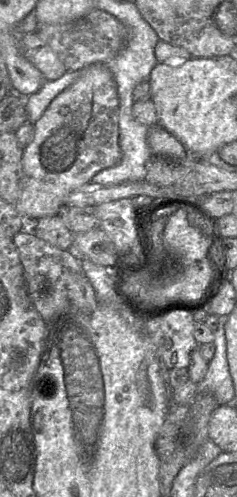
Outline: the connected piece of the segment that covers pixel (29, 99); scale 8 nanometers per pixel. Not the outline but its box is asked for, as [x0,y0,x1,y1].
[25,71,79,123]

